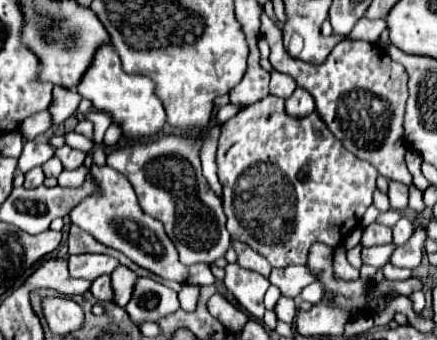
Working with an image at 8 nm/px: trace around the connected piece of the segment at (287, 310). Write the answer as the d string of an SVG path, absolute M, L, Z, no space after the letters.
M282 296L282 298L278 300L274 312L276 312L276 316L278 316L280 322L292 324L294 318L296 318L296 300L292 300L292 298L284 298L284 296Z

